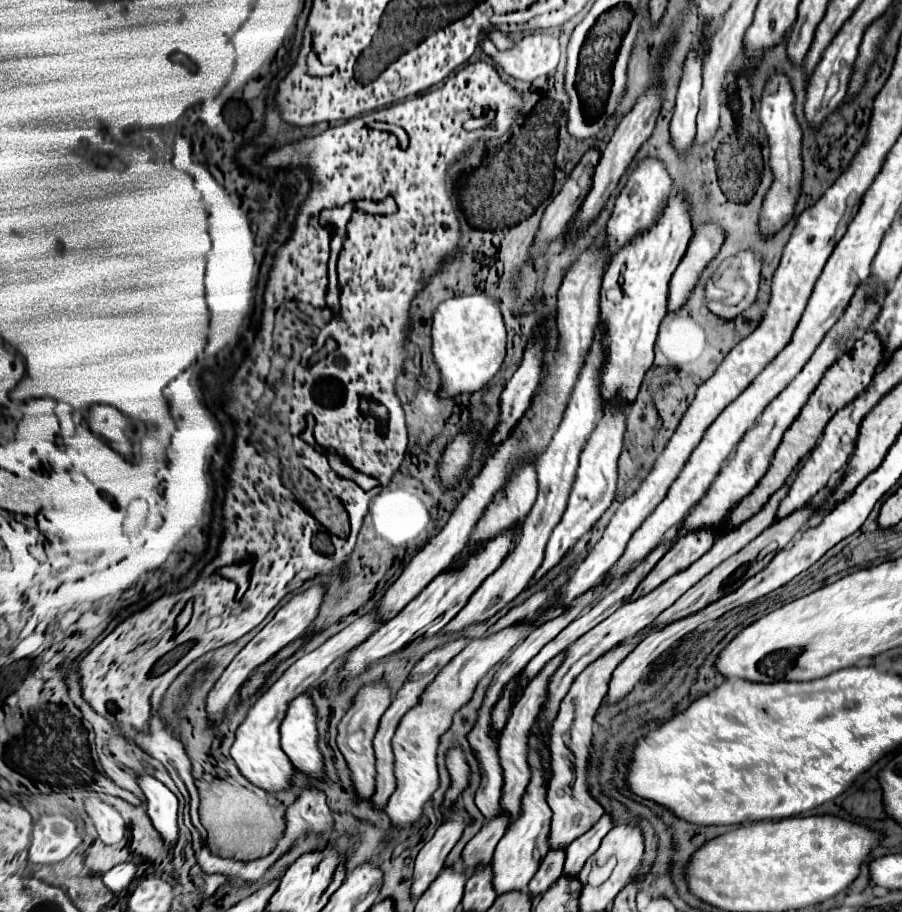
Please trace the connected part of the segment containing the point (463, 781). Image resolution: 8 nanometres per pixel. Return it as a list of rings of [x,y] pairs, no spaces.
[[[452,747],[448,751],[448,761],[446,763],[448,763],[448,771],[450,771],[450,777],[452,777],[452,785],[446,791],[446,799],[442,803],[442,811],[446,807],[450,807],[454,801],[460,799],[464,787],[468,785],[468,773],[470,773],[468,765],[464,761],[464,755],[462,755],[462,751],[458,747]]]

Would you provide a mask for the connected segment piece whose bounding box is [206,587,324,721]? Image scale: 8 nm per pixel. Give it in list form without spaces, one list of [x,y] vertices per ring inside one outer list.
[[[310,587],[308,591],[296,595],[286,607],[282,607],[276,617],[234,657],[234,661],[226,667],[226,671],[222,673],[222,677],[218,679],[218,683],[212,687],[212,691],[208,693],[208,713],[210,713],[210,719],[212,721],[220,721],[222,719],[222,711],[224,707],[232,701],[232,697],[236,695],[236,691],[240,689],[240,685],[248,679],[248,675],[260,667],[262,663],[266,663],[266,659],[270,659],[272,655],[276,655],[276,651],[280,651],[282,647],[286,647],[288,643],[292,643],[294,639],[298,639],[306,627],[310,625],[310,621],[316,617],[318,613],[318,607],[320,607],[320,601],[322,601],[322,595],[324,595],[324,589],[322,587]]]

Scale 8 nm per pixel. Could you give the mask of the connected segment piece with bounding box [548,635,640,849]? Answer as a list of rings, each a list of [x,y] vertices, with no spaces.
[[[636,635],[632,641],[622,643],[616,647],[616,651],[608,651],[608,655],[602,655],[596,659],[596,663],[588,665],[572,683],[568,695],[562,699],[560,711],[554,719],[550,739],[548,739],[548,749],[550,753],[550,767],[552,767],[552,777],[548,783],[548,805],[554,813],[552,817],[552,827],[550,827],[550,847],[568,847],[572,839],[588,831],[596,819],[604,813],[602,805],[590,797],[588,785],[586,785],[586,771],[588,771],[588,759],[590,759],[590,747],[592,747],[592,723],[594,715],[600,709],[600,703],[608,691],[608,679],[612,671],[618,667],[618,663],[638,645]]]

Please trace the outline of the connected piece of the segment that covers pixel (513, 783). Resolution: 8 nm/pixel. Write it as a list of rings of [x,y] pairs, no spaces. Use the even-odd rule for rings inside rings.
[[[564,653],[558,659],[552,659],[552,663],[548,663],[548,667],[544,667],[544,671],[540,671],[540,675],[536,679],[532,679],[532,683],[528,683],[528,687],[524,689],[522,697],[516,701],[516,707],[512,707],[512,713],[504,725],[504,729],[500,731],[498,737],[498,755],[500,755],[500,765],[504,771],[504,789],[502,789],[502,807],[510,813],[510,821],[514,821],[518,817],[520,811],[520,797],[524,793],[524,787],[530,779],[530,771],[528,771],[528,763],[526,763],[526,739],[528,739],[528,729],[532,727],[536,713],[540,711],[540,705],[546,699],[546,683],[548,677],[552,675],[552,671],[560,665],[560,661],[564,659]]]

